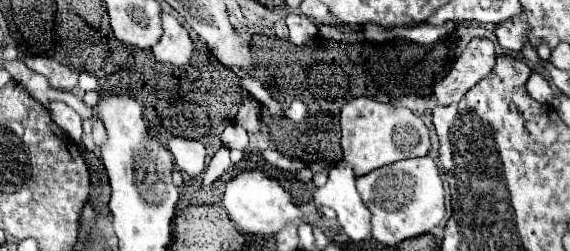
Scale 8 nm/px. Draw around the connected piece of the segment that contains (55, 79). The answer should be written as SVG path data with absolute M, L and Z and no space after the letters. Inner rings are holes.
M27 56L25 64L27 68L43 74L49 80L49 86L55 90L73 90L73 86L77 84L77 74L71 72L67 66L61 66L53 58Z

